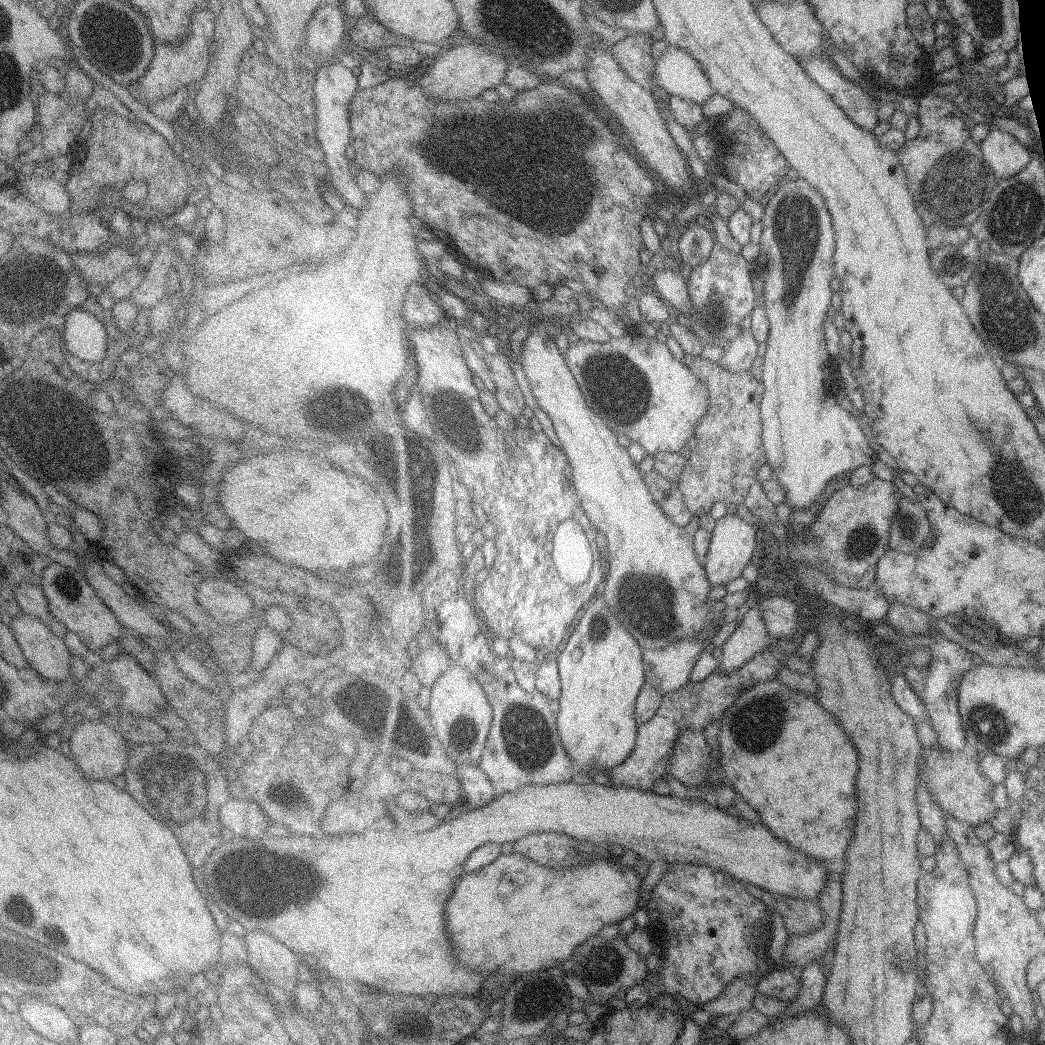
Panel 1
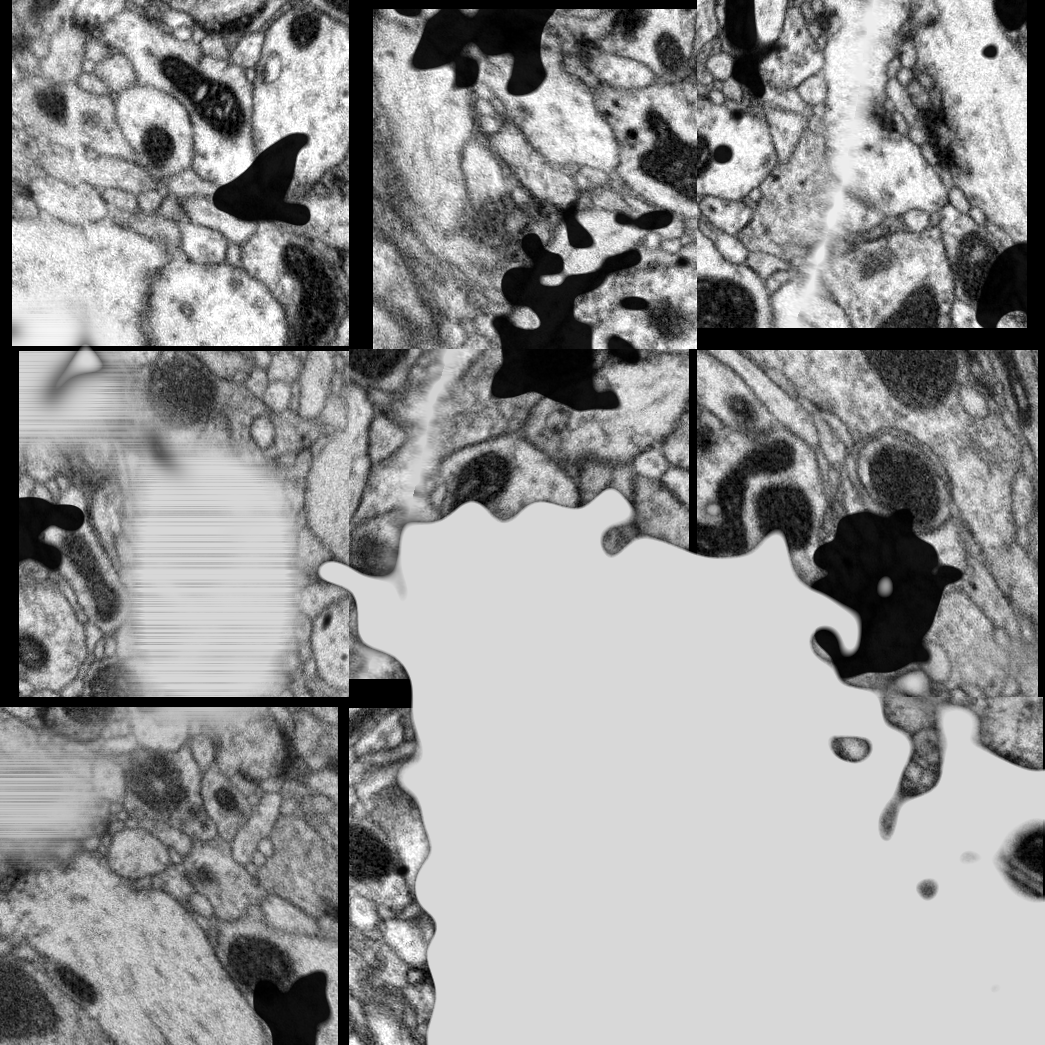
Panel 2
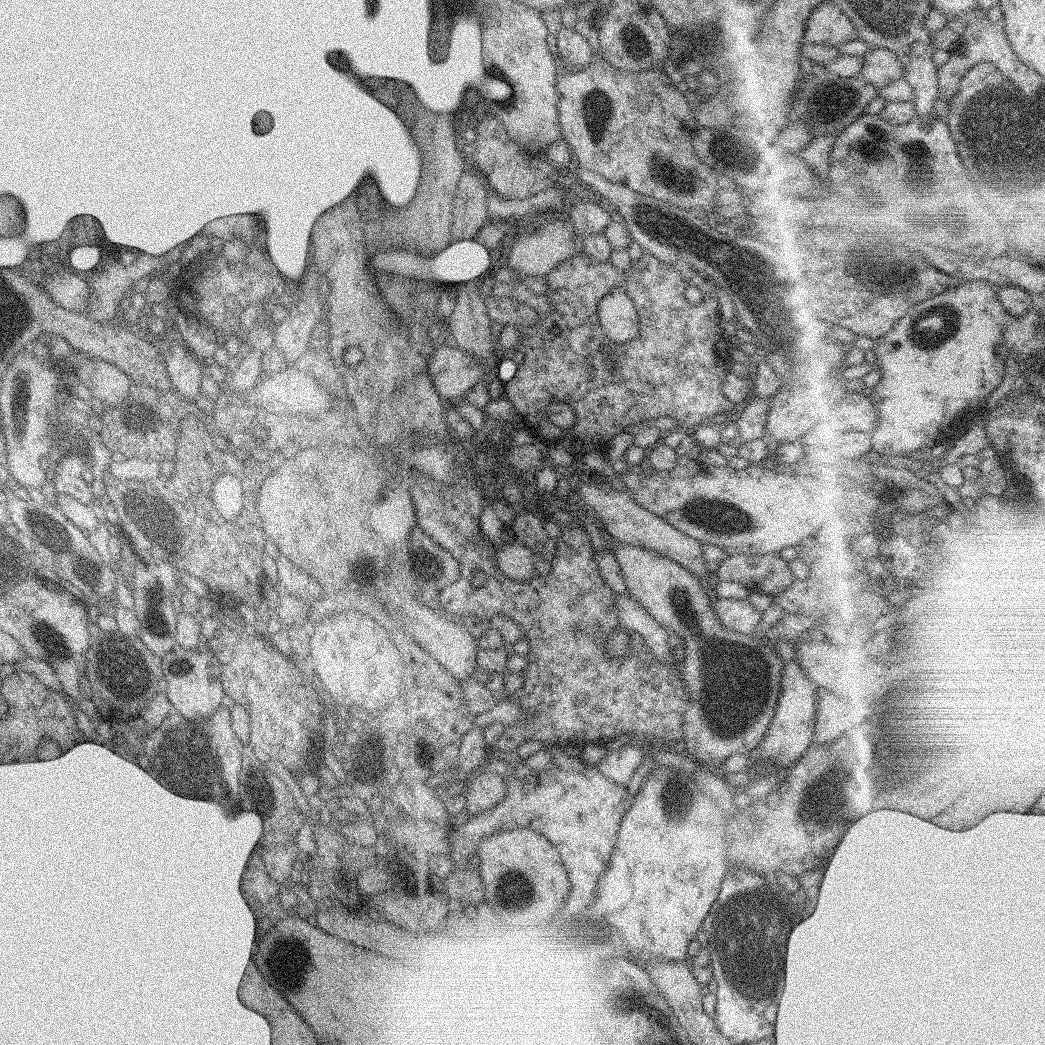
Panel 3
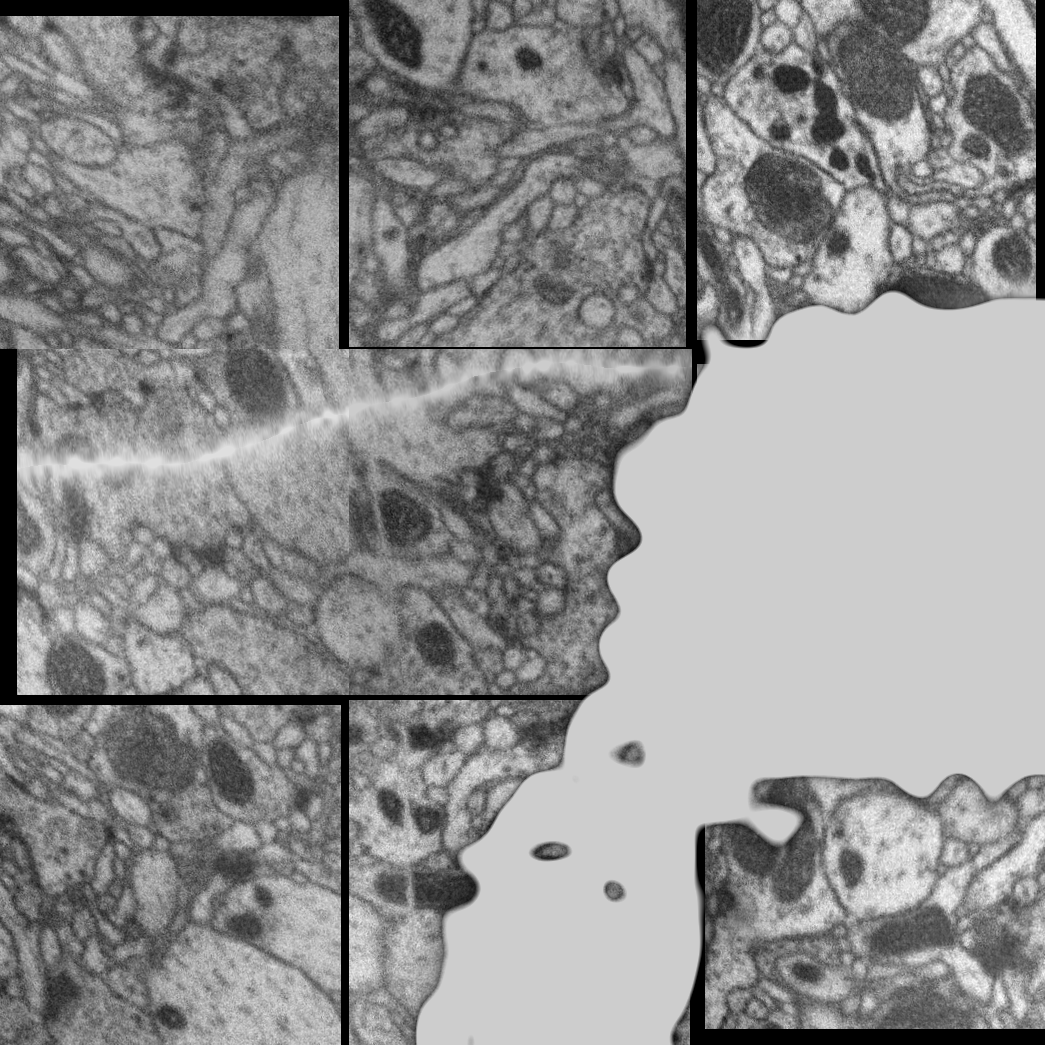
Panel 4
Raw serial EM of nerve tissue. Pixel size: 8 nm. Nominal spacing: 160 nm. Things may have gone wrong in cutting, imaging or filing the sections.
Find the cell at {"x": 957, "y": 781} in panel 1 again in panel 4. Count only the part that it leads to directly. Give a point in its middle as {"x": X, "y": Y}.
{"x": 975, "y": 809}

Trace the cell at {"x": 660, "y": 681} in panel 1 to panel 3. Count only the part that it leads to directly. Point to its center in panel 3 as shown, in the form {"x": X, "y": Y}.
{"x": 835, "y": 717}

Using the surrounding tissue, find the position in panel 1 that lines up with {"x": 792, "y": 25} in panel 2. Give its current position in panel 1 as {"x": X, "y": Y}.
{"x": 727, "y": 264}

